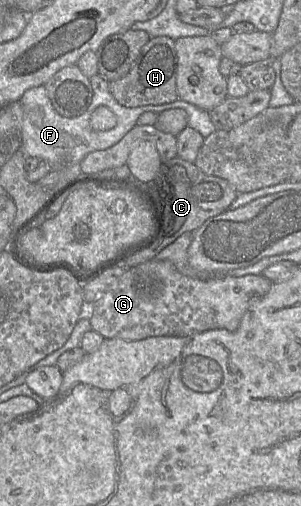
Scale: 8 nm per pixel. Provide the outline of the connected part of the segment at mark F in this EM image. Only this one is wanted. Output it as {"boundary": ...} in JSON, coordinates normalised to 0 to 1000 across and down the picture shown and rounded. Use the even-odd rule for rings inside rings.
{"boundary":[[[329,146],[299,152],[296,160],[309,176],[306,202],[289,219],[259,231],[223,233],[203,229],[179,215],[146,168],[86,178],[63,198],[76,211],[73,283],[66,296],[83,310],[120,310],[156,320],[166,334],[196,344],[196,356],[183,374],[136,409],[226,364],[259,352],[272,352],[269,320],[289,304],[359,294],[392,283],[452,247],[455,235],[482,221],[532,225],[548,217],[598,213],[615,217],[625,227],[625,249],[654,257],[678,273],[718,257],[694,221],[601,196],[535,208],[429,213],[385,200],[362,178],[362,162]],[[329,209],[362,213],[385,227],[389,243],[369,257],[316,259],[299,251],[302,225]]]}

